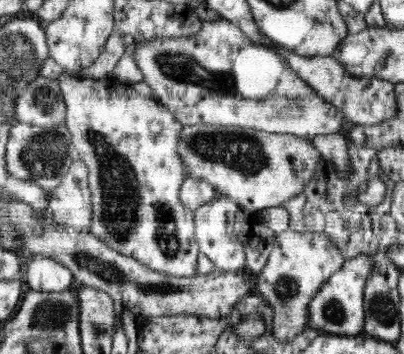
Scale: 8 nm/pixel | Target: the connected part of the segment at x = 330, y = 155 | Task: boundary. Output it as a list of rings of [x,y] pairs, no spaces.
[[[344,132],[319,134],[311,139],[313,145],[324,160],[330,161],[340,177],[351,175],[350,157],[347,156],[349,139]]]

